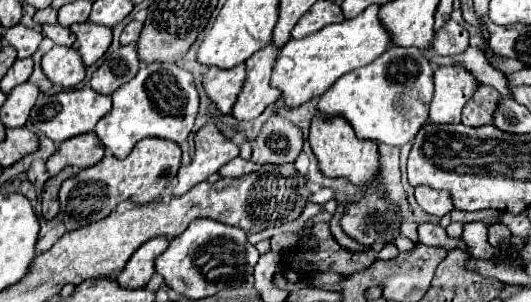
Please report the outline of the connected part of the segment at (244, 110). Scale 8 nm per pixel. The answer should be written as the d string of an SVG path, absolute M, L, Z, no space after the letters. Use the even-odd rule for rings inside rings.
M269 44L261 52L253 54L247 66L247 78L243 82L243 90L237 96L231 116L237 120L253 120L257 118L269 104L273 104L281 94L269 86L269 74L275 62L279 48Z

